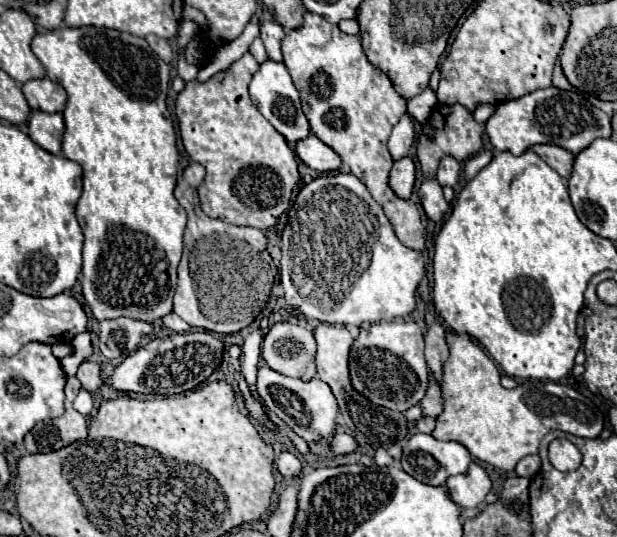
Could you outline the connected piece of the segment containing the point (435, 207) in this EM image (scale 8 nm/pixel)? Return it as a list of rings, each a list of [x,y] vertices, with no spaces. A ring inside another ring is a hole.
[[[426,178],[422,182],[422,186],[418,190],[418,198],[422,202],[422,208],[424,208],[426,216],[434,222],[442,220],[442,216],[446,214],[446,210],[450,206],[442,196],[442,188],[440,188],[440,184],[436,184],[436,178],[432,178],[432,180]]]

